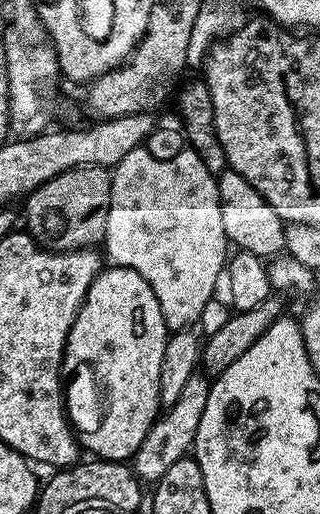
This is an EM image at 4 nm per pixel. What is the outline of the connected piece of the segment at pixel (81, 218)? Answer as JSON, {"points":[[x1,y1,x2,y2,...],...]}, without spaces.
{"points":[[94,166,67,170,29,193,24,201,24,227,41,247,54,252,74,252,77,248,100,245,107,230,112,185,110,169]]}

